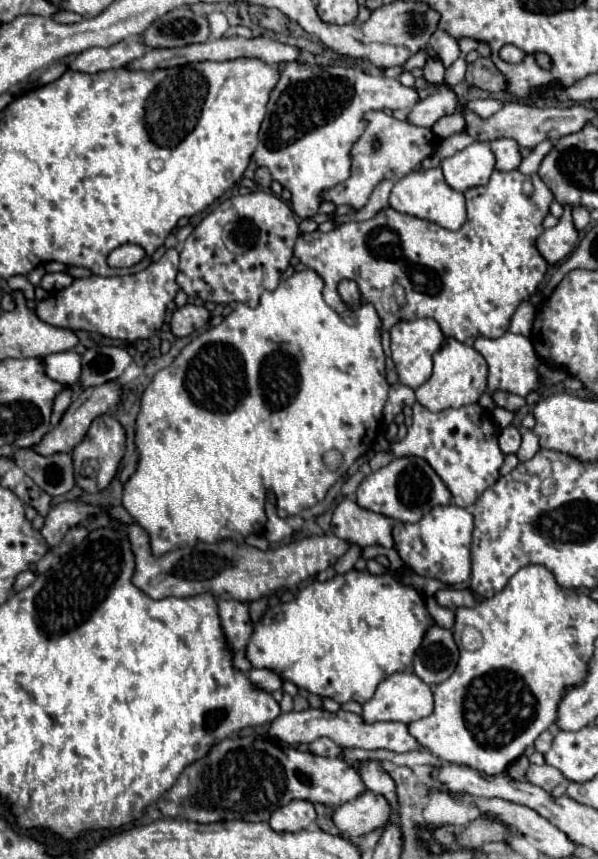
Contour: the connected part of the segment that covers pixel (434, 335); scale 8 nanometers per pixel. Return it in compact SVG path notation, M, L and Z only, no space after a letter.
M421 318L421 320L401 320L399 324L395 324L395 328L391 328L391 352L393 352L393 362L395 362L395 370L399 376L399 382L409 386L409 388L419 388L423 382L427 382L427 378L431 376L433 370L433 354L441 348L445 336L439 328L439 324L431 318Z

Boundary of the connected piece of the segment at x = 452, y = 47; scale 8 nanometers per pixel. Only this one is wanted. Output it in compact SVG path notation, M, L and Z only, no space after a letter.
M435 30L435 36L431 36L431 50L437 54L445 68L449 68L459 58L457 40L451 38L445 30Z

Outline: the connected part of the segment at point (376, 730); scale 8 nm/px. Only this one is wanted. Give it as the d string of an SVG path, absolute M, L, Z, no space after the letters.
M303 710L303 712L289 712L289 714L281 714L277 716L271 726L267 736L271 740L279 740L283 744L311 744L313 740L325 736L331 738L335 744L345 746L345 748L365 748L365 750L377 750L377 748L385 748L385 750L393 750L393 752L411 752L411 750L425 750L423 746L419 746L419 742L409 734L407 724L403 722L375 722L375 724L367 724L361 720L361 716L353 714L353 712L327 712L327 710Z

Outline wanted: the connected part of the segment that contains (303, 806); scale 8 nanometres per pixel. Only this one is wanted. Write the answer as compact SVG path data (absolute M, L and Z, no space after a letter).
M291 800L283 808L277 808L271 814L271 828L275 832L299 832L315 824L315 808L307 800Z

